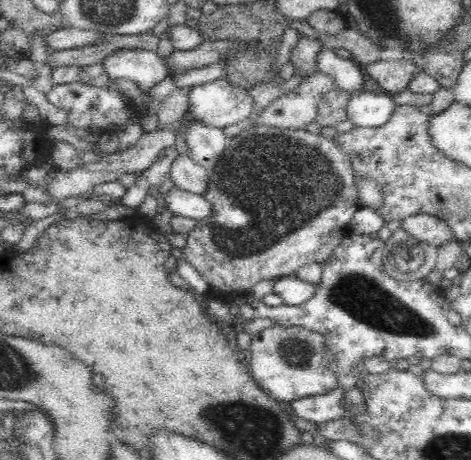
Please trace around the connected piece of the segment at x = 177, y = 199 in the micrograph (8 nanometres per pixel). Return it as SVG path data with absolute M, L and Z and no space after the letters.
M176 187L162 195L168 210L172 212L173 216L184 216L199 221L206 216L210 216L212 205L208 204L208 201L202 195L192 194Z

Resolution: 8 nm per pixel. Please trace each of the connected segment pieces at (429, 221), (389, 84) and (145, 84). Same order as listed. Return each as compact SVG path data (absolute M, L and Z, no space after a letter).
M430 215L409 216L401 222L401 228L418 241L432 246L438 247L446 240L454 240L448 225L442 219Z
M380 59L364 65L370 78L377 82L386 93L398 93L406 90L412 76L421 73L419 67L410 61L397 59L393 61Z
M140 48L114 50L110 56L102 58L100 64L109 81L131 80L144 92L170 76L157 51Z

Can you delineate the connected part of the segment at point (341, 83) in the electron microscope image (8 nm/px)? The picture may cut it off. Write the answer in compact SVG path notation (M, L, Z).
M322 48L317 54L316 66L320 74L328 75L336 80L337 88L350 93L363 92L364 72L356 66L356 61L338 57L330 48Z

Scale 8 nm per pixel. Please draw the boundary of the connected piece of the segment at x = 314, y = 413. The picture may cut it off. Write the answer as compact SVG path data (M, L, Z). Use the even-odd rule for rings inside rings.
M336 387L326 394L306 396L291 401L288 404L288 409L295 417L320 426L324 422L344 417L345 412L340 404L344 392L342 387Z

